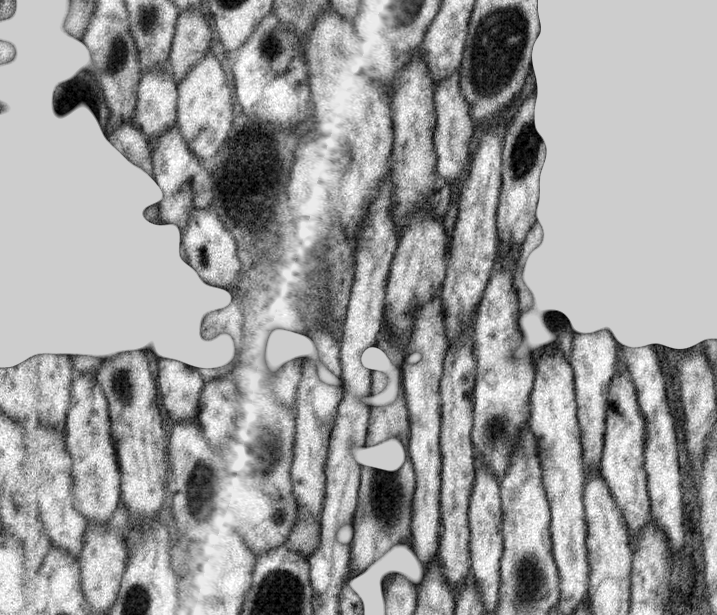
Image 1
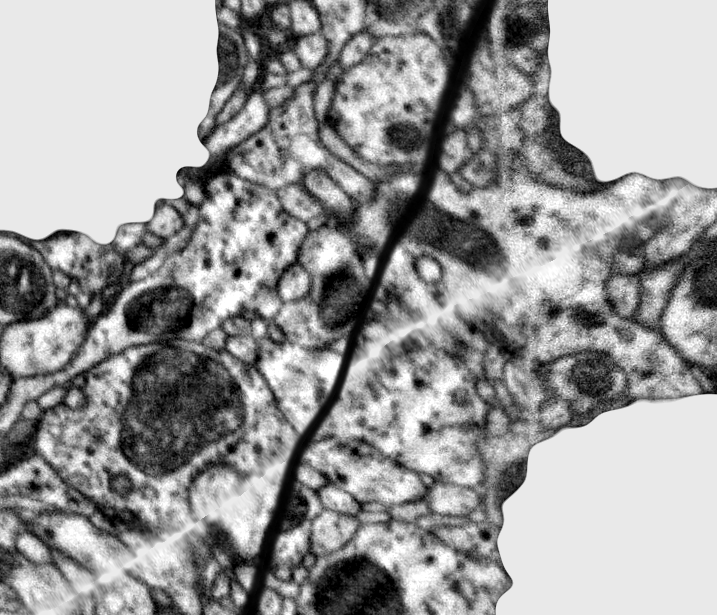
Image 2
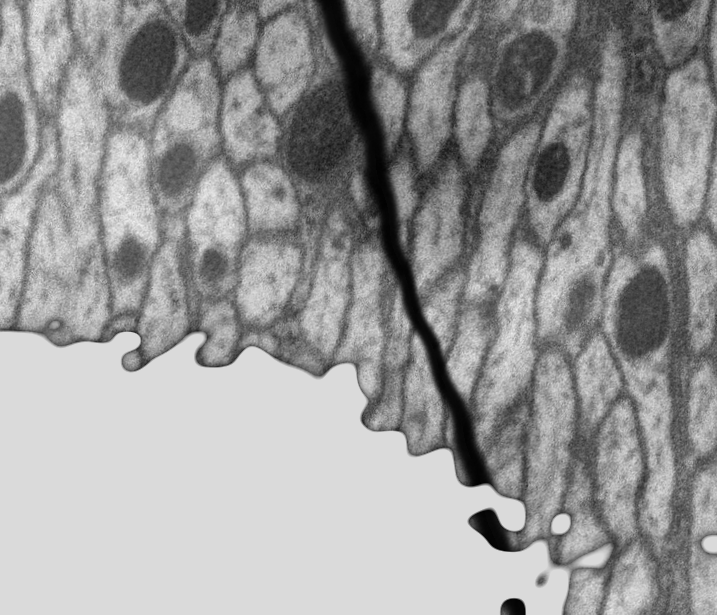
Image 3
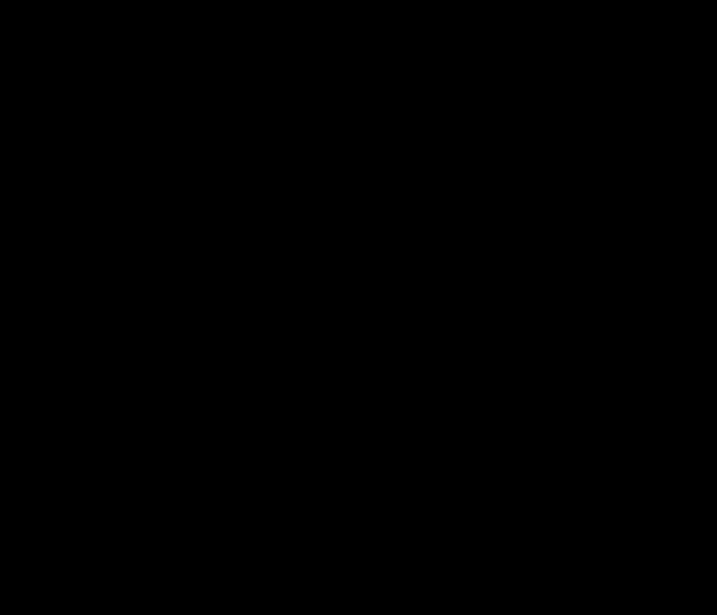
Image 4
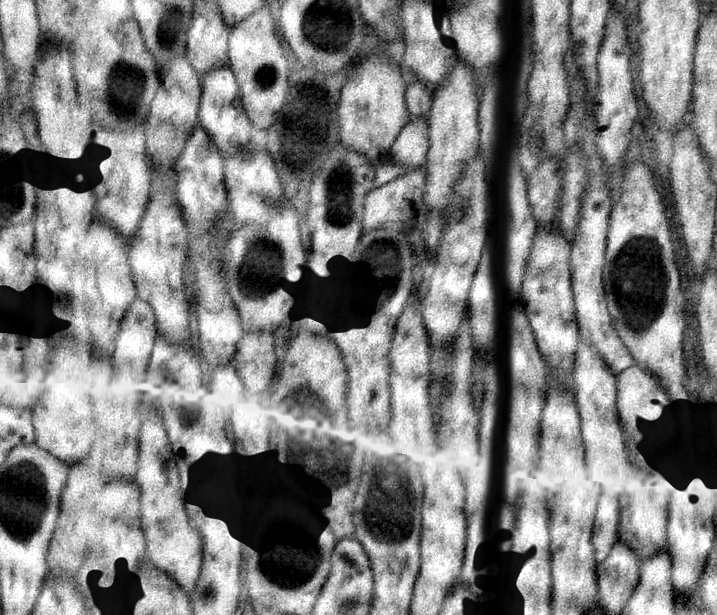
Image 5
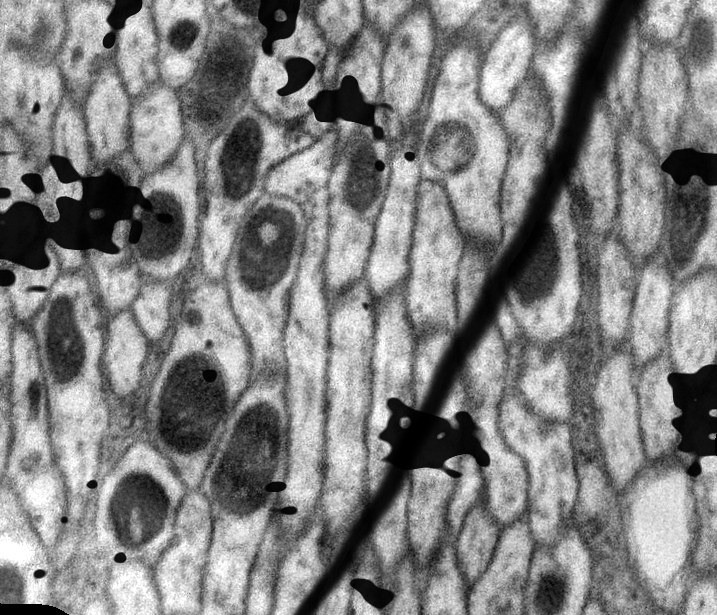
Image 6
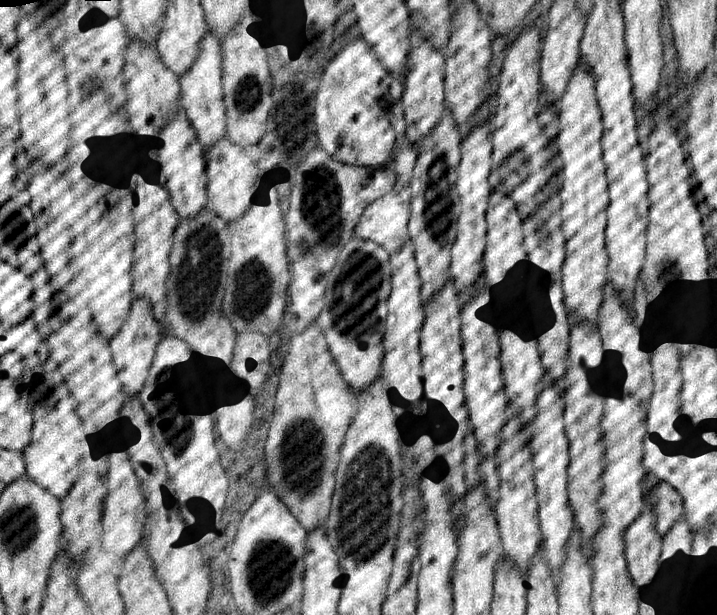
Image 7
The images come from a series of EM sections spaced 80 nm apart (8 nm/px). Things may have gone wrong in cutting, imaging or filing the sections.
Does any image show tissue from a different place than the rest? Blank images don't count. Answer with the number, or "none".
2

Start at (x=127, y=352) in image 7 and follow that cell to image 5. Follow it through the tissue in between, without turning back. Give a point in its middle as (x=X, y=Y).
(x=136, y=344)

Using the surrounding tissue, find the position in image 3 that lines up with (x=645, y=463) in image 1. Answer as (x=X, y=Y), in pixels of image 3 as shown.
(x=638, y=499)

